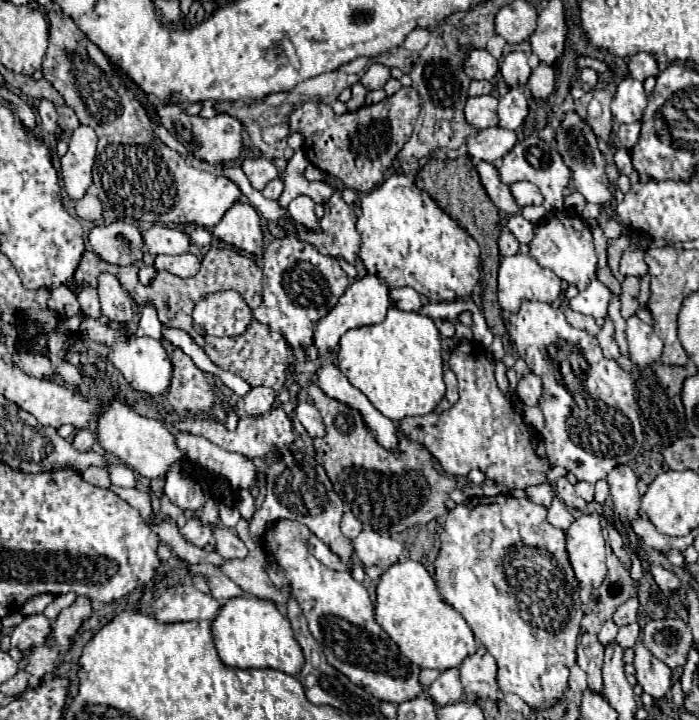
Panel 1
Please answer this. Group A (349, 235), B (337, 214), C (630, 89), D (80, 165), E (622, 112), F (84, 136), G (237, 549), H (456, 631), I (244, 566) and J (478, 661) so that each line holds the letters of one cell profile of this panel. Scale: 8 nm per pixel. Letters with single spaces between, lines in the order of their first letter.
A B
C E
D F
G
H
I
J

